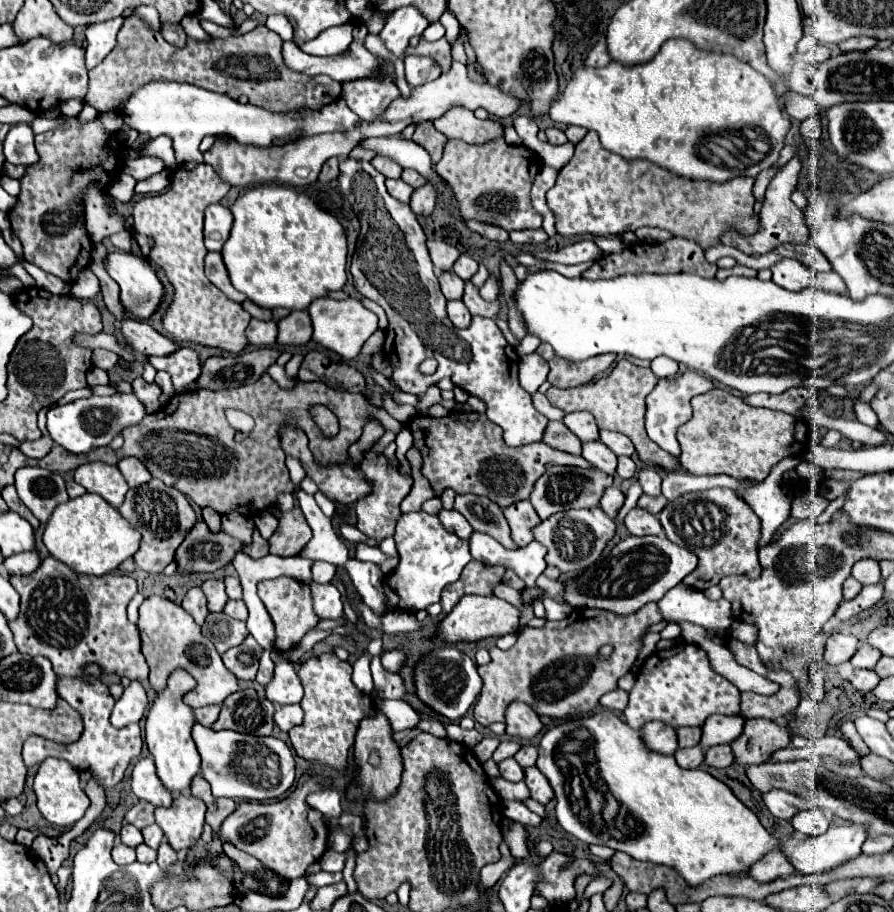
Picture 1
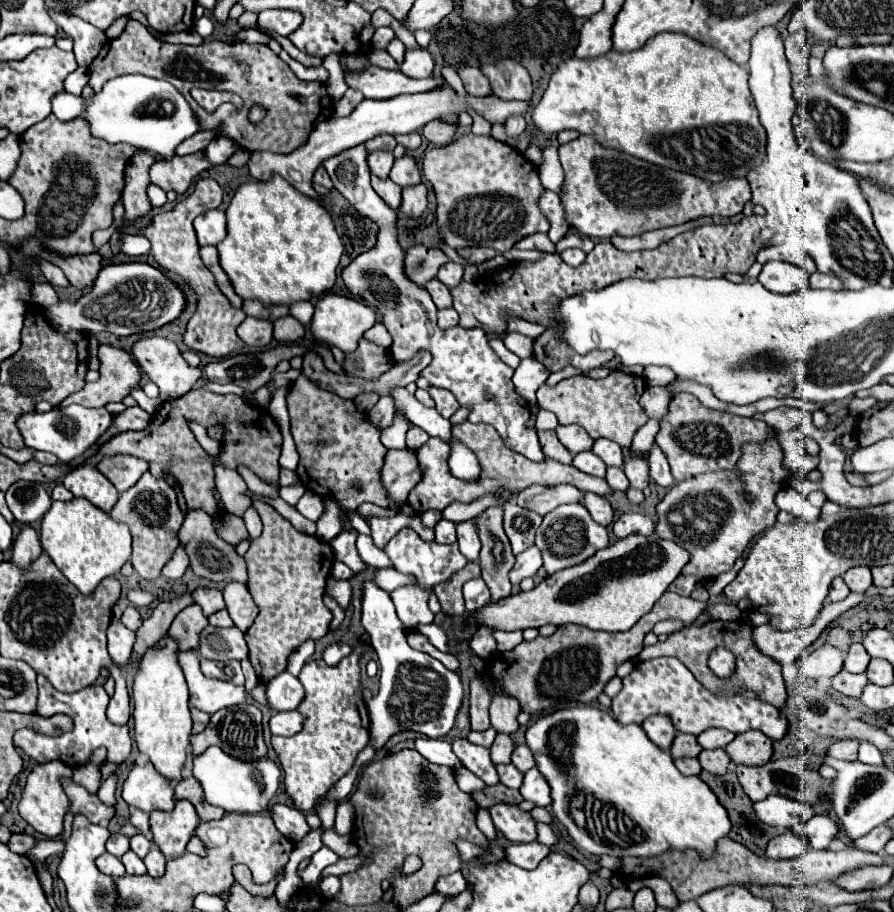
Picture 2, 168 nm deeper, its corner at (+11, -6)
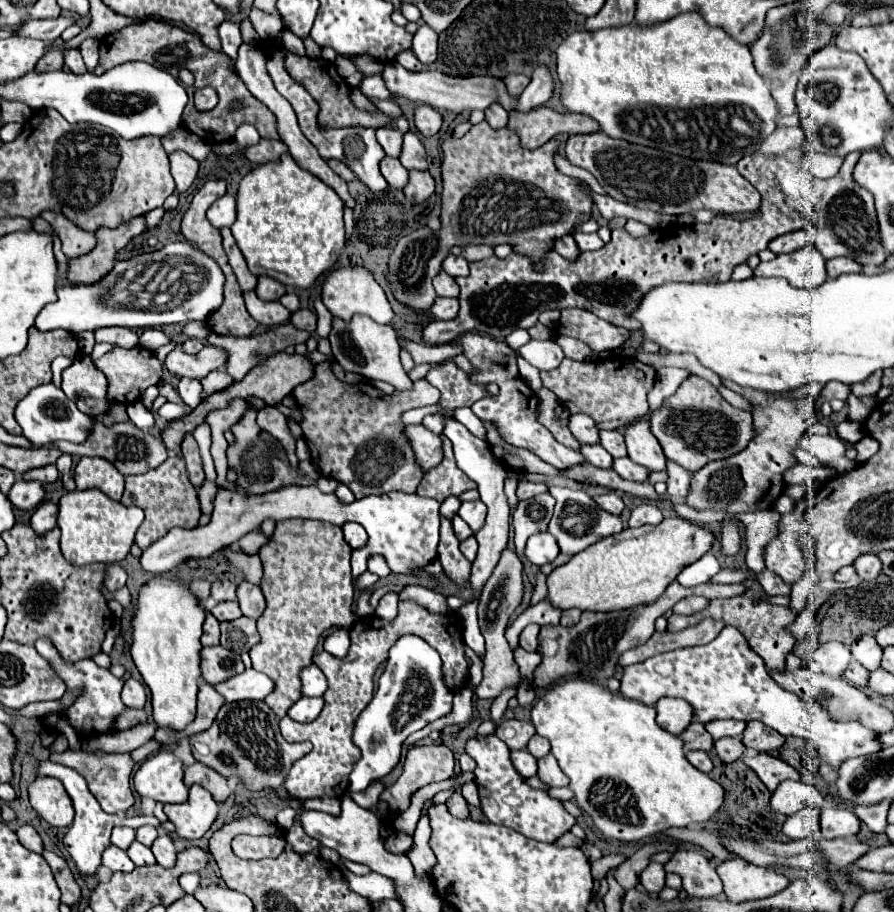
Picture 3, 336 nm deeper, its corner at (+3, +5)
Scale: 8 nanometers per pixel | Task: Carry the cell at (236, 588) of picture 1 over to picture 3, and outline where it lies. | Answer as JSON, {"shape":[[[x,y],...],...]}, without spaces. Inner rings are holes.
{"shape":[[[241,581],[237,587],[237,599],[239,599],[239,607],[245,617],[259,619],[263,615],[265,597],[263,597],[259,585],[253,585],[249,581]]]}

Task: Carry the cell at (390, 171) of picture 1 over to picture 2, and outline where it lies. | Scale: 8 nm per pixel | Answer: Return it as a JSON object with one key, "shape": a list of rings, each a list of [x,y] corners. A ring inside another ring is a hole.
{"shape":[[[375,150],[375,152],[367,154],[367,162],[369,162],[371,174],[375,174],[379,178],[387,178],[387,174],[389,174],[393,162],[395,162],[395,156],[393,156],[393,152]]]}

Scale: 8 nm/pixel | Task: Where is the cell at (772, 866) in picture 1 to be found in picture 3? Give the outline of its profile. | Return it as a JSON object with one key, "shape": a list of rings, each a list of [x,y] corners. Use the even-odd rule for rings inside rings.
{"shape":[[[801,809],[795,815],[789,815],[787,821],[783,823],[783,833],[797,841],[797,839],[807,839],[819,829],[819,809]]]}

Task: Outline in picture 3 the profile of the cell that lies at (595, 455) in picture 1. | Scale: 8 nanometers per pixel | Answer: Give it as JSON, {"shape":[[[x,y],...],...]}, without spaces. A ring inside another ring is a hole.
{"shape":[[[597,443],[597,445],[581,445],[581,455],[585,457],[587,463],[595,465],[595,467],[611,467],[613,465],[613,457]]]}

